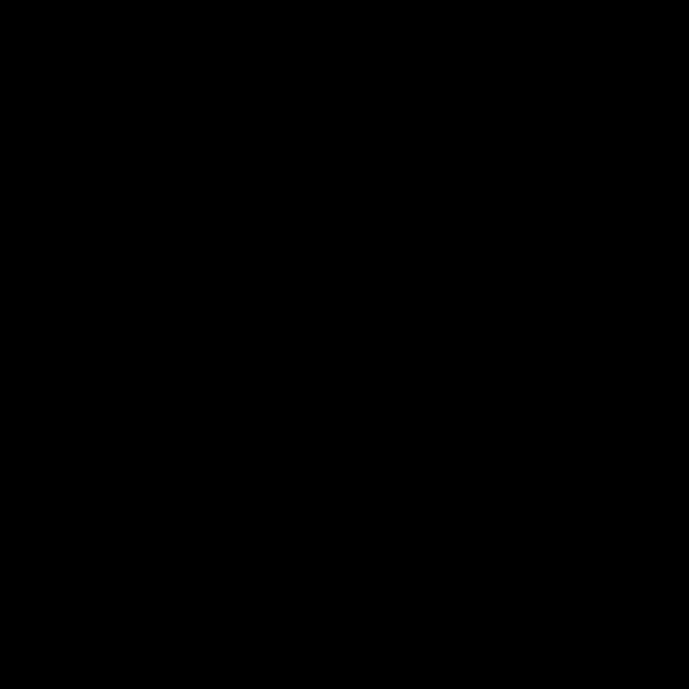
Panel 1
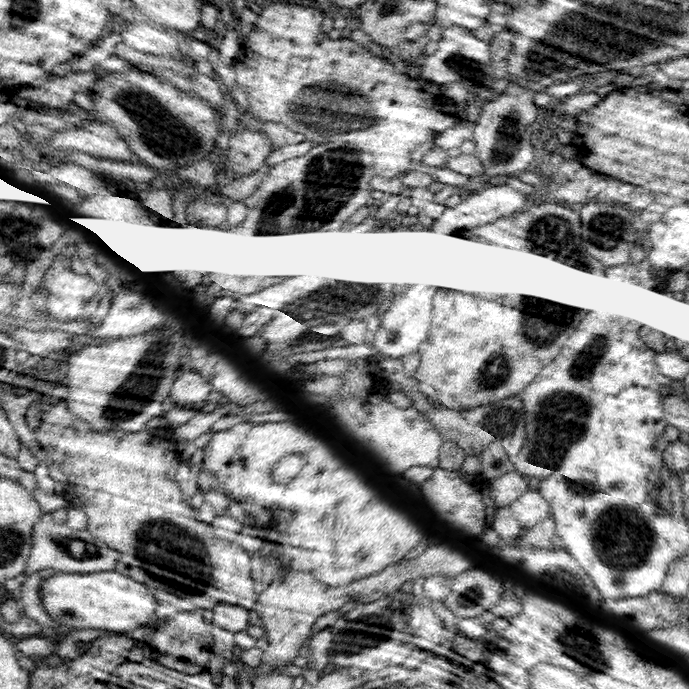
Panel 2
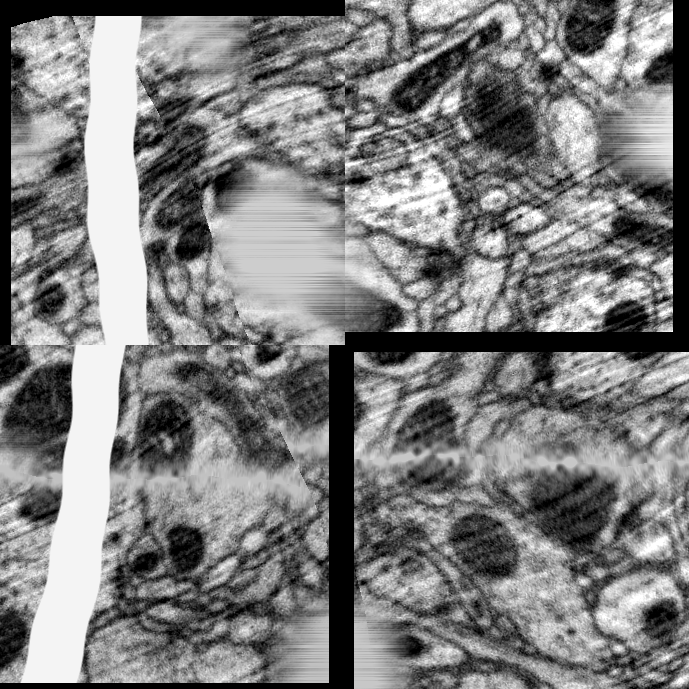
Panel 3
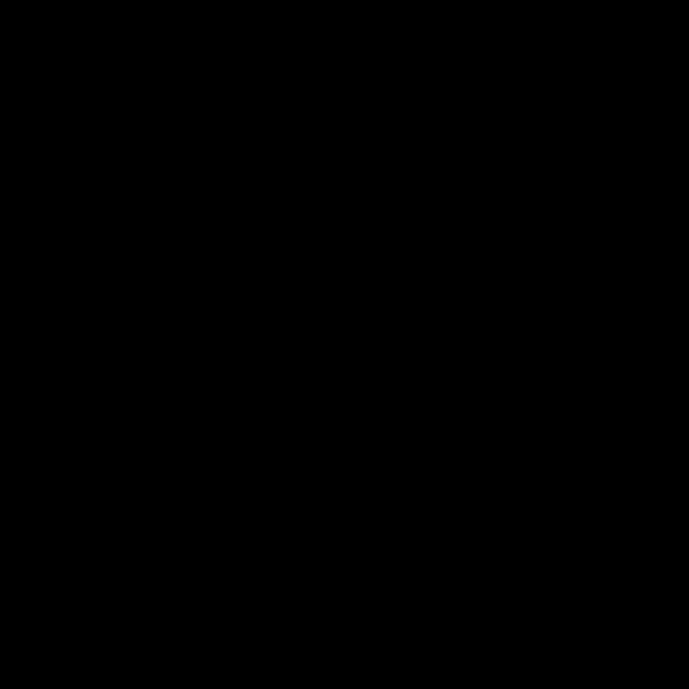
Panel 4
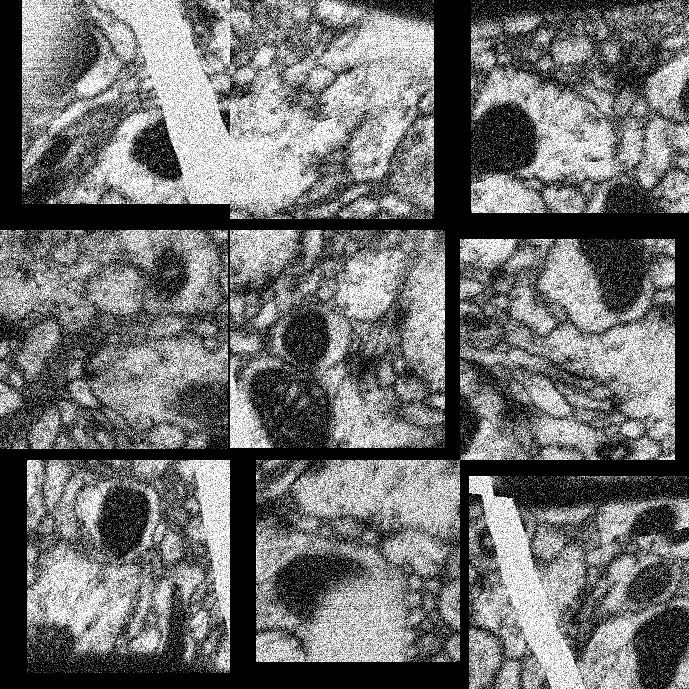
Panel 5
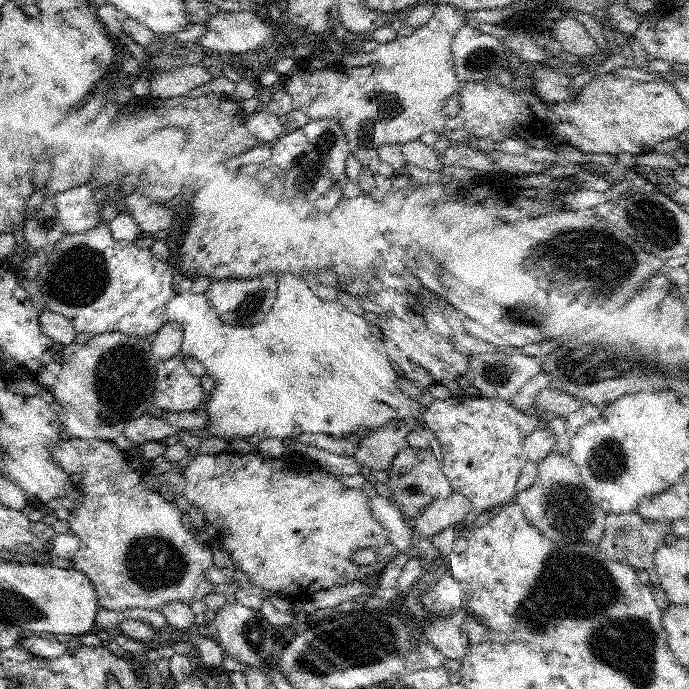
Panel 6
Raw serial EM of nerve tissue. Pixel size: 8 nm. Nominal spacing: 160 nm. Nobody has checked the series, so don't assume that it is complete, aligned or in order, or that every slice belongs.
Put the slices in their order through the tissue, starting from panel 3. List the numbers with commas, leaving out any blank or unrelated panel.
3, 2, 5, 6

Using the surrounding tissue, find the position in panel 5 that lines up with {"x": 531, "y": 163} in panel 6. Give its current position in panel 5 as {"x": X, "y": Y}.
{"x": 209, "y": 581}

